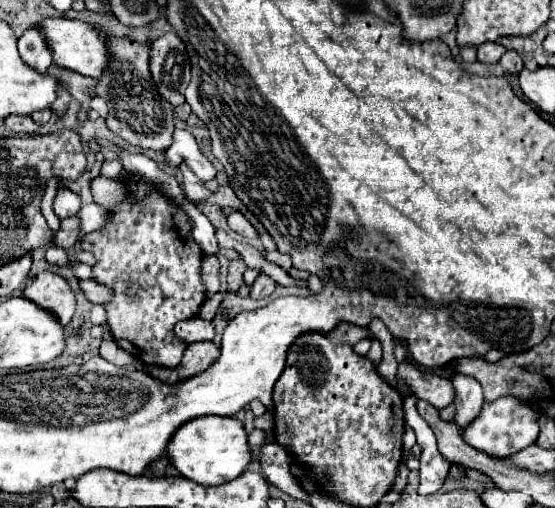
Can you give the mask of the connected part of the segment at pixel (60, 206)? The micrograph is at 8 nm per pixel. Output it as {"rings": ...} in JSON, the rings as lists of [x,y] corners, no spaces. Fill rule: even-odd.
{"rings":[[[61,187],[57,191],[57,197],[55,197],[55,203],[53,203],[53,211],[59,219],[67,219],[67,217],[73,217],[77,215],[81,209],[81,195],[73,193],[71,189],[67,187]]]}

